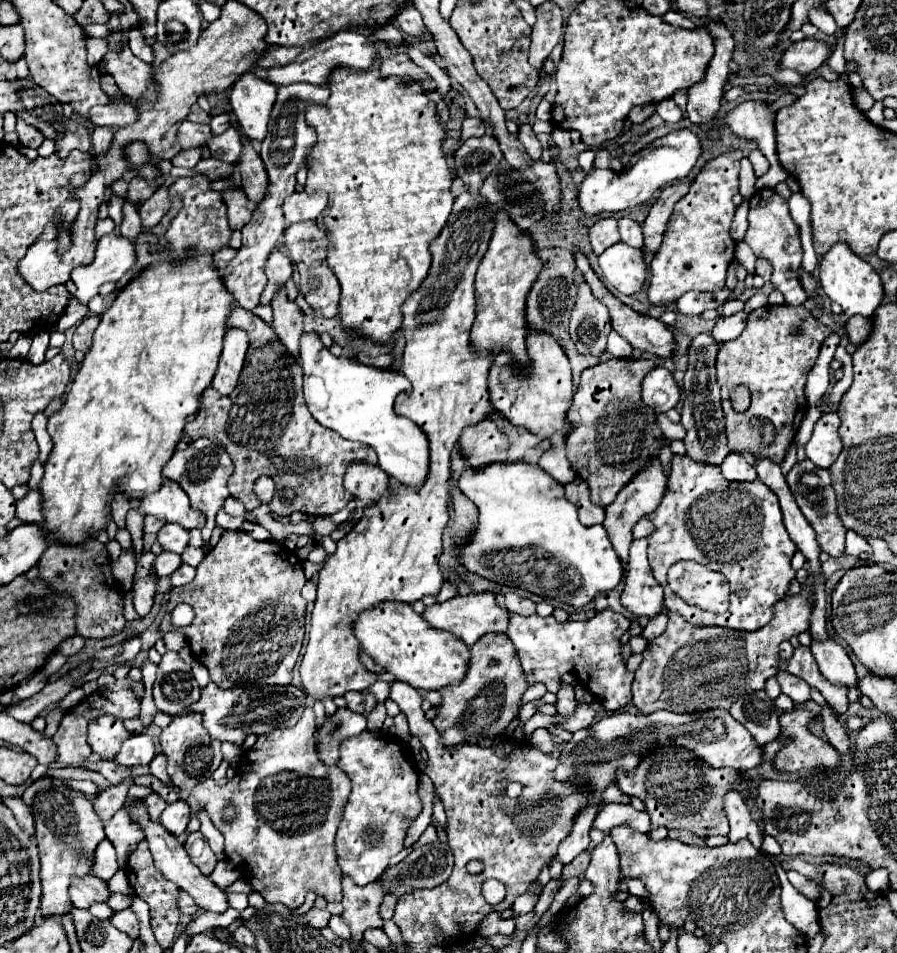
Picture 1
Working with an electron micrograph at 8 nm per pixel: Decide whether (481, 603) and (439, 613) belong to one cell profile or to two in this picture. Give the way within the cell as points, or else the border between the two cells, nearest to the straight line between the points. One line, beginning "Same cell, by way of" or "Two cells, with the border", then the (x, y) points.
Same cell, by way of (460, 613)

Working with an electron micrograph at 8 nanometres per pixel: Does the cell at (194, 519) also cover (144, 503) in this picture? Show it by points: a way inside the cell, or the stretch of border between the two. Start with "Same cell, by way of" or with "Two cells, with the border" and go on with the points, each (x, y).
Same cell, by way of (192, 521)

